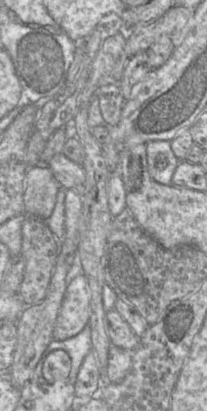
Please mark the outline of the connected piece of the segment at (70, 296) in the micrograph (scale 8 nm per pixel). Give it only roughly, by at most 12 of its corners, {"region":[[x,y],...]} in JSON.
{"region":[[83,273],[68,283],[53,338],[65,340],[89,324]]}

